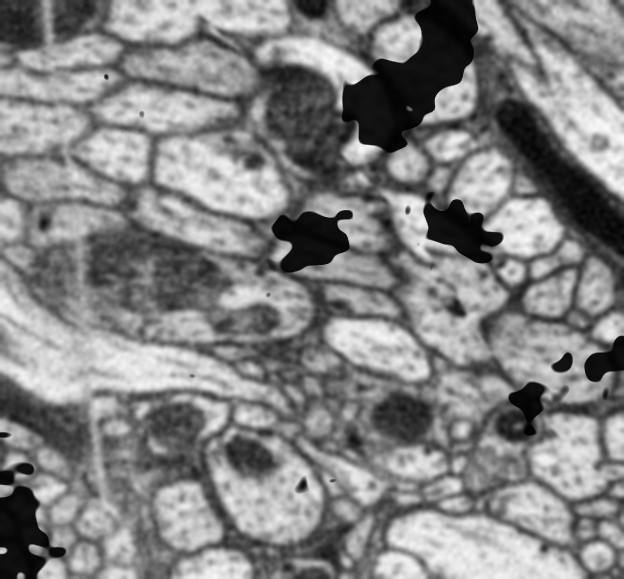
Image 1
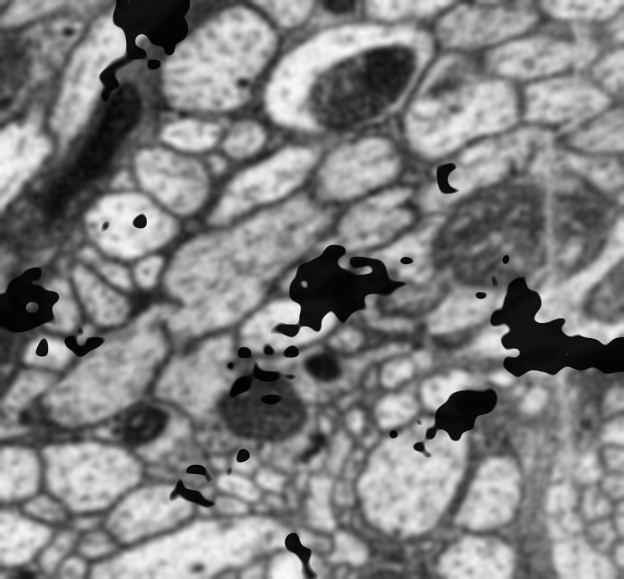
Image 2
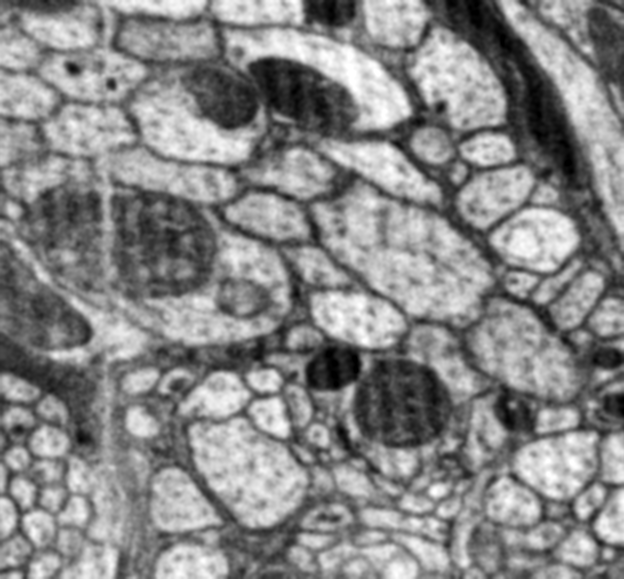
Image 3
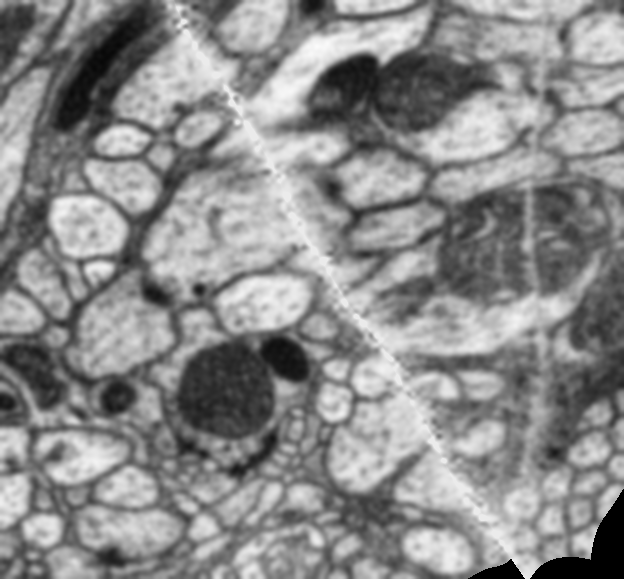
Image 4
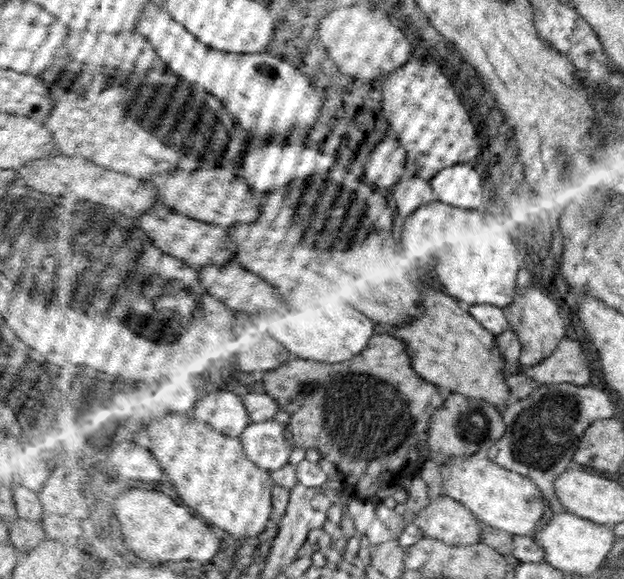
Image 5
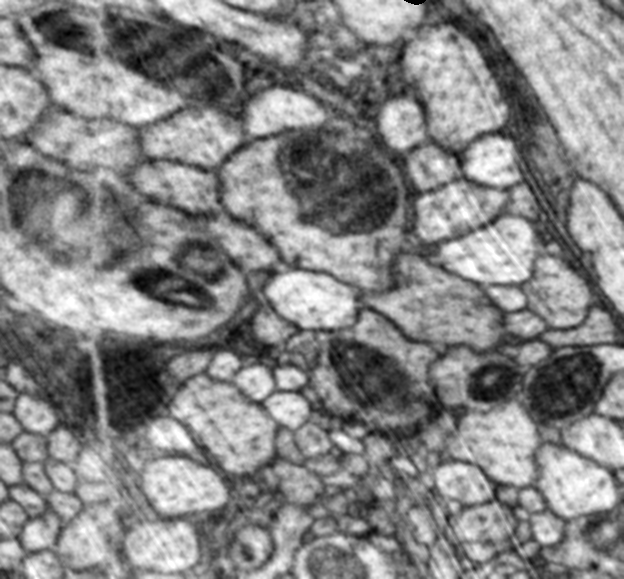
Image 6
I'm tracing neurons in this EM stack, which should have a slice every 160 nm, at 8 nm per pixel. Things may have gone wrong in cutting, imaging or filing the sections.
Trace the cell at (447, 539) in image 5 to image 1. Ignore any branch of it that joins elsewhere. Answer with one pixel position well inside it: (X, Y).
(532, 505)

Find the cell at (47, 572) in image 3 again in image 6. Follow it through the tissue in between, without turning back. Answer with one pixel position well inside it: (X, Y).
(40, 534)

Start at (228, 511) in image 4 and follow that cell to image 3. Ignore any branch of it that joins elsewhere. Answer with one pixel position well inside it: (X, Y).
(353, 484)

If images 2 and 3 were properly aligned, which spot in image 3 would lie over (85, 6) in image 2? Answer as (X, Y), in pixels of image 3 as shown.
(577, 18)

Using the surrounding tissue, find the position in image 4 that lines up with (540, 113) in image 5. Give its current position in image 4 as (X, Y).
(49, 69)

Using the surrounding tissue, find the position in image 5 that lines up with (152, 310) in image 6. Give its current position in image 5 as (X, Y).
(118, 338)

